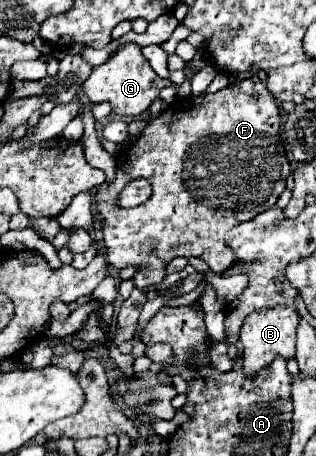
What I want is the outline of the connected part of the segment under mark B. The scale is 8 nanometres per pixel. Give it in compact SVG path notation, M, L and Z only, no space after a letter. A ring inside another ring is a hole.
M275 307L263 313L251 313L241 329L241 345L243 345L243 373L249 379L255 379L265 367L271 365L275 357L285 361L295 357L295 333L299 325L299 315L291 307Z

